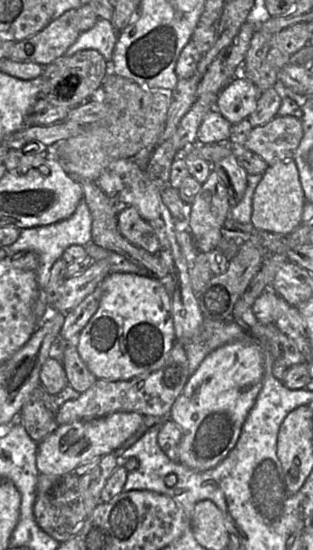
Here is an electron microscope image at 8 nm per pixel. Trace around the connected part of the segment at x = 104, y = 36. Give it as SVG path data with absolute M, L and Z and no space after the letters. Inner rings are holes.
M98 18L91 29L80 32L76 41L66 50L64 56L72 56L79 51L93 49L110 63L118 36L119 33L113 28L110 21Z

